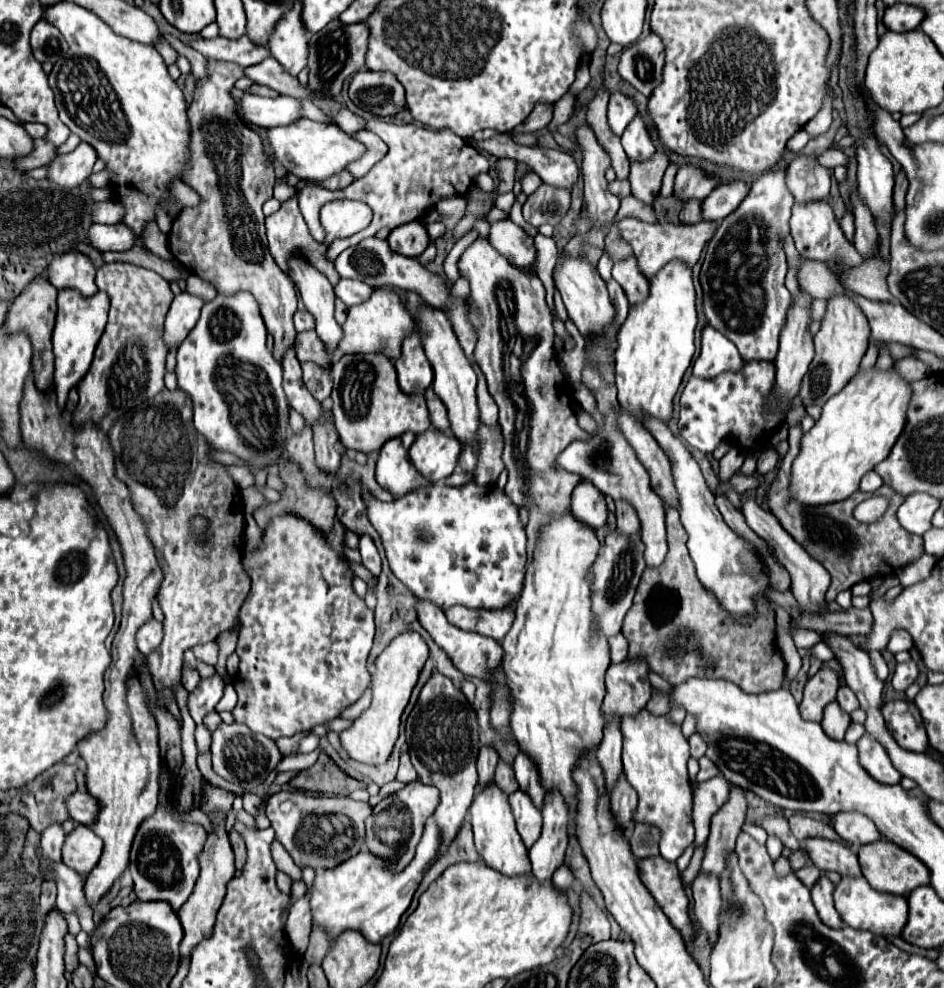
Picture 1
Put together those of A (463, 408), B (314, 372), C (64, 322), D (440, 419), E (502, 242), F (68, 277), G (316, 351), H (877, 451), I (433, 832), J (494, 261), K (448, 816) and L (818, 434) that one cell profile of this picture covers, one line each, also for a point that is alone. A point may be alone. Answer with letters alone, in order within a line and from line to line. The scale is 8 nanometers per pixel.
A
B
C
D
E
F
G
H L
I
J
K

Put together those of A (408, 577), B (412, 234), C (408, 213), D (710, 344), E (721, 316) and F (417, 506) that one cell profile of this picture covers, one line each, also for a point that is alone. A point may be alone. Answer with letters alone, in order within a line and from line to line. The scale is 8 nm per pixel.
A F
B
C
D
E

